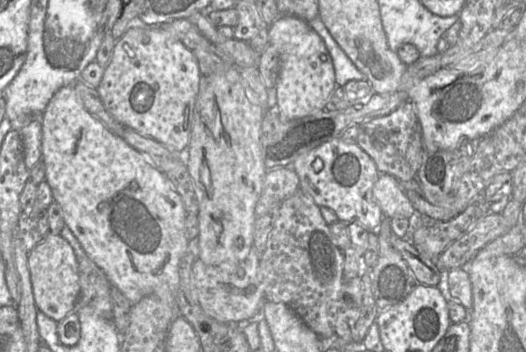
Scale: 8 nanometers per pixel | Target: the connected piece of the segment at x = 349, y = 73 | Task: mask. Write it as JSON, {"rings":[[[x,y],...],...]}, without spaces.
{"rings":[[[318,16],[318,22],[314,22],[312,28],[323,39],[326,48],[331,56],[335,71],[335,82],[338,87],[343,87],[351,80],[364,80],[365,76],[361,73],[346,53],[341,49],[338,43],[329,33],[324,23]]]}

